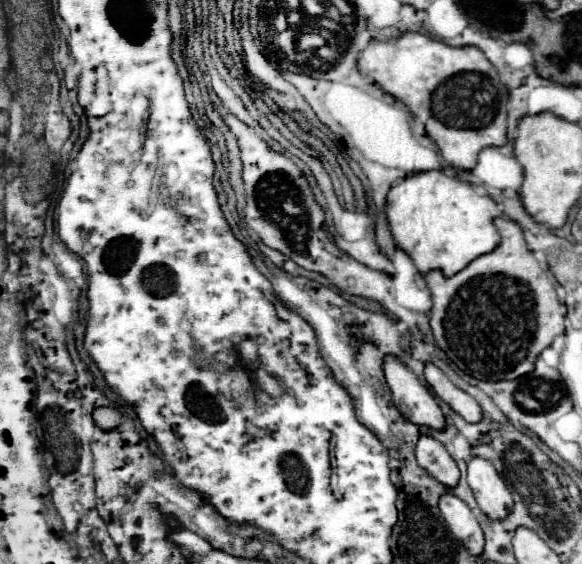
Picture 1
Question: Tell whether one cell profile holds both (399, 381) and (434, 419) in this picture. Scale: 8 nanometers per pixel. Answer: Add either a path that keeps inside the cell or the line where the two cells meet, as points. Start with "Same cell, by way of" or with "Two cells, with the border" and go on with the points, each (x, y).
Same cell, by way of (421, 401)

